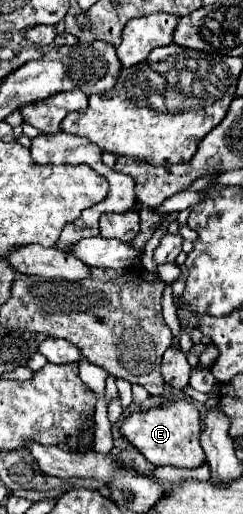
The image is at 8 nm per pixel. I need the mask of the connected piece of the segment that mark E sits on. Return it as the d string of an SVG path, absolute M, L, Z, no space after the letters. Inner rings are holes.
M179 399L171 405L151 407L149 411L131 413L121 427L121 433L153 463L153 465L173 465L173 467L201 467L205 463L205 453L199 445L201 435L201 415L193 403Z

